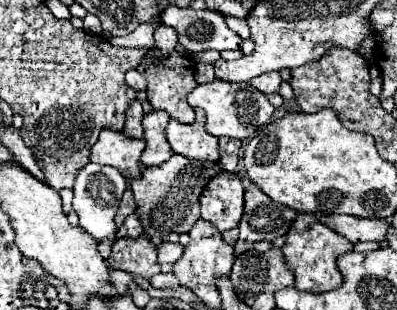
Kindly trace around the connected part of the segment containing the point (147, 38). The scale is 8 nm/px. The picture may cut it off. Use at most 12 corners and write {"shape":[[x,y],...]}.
{"shape":[[140,23],[124,37],[112,37],[114,47],[154,45],[154,25]]}

